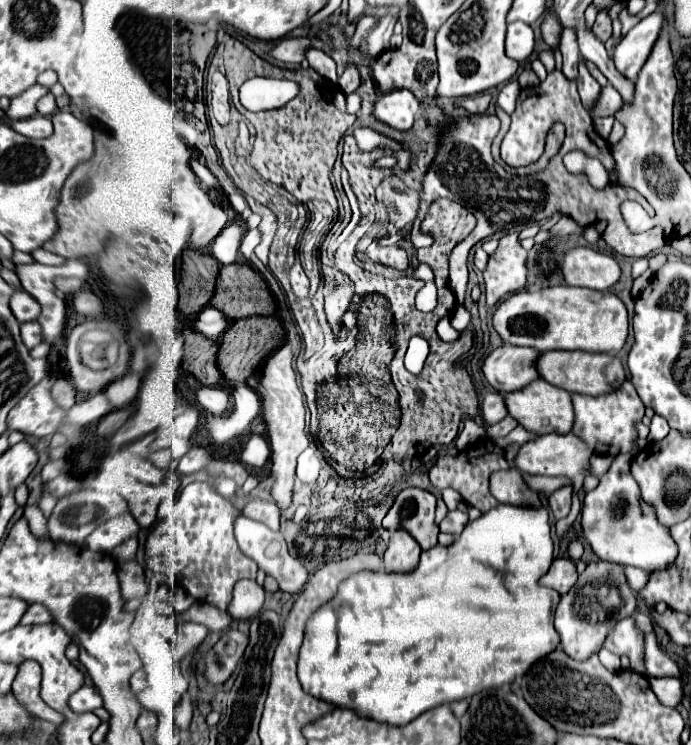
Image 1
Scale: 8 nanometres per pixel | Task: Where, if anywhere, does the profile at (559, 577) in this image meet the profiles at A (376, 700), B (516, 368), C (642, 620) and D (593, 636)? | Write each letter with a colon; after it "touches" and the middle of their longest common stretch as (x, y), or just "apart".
A: touches (546, 572)
B: apart
C: apart
D: touches (572, 586)

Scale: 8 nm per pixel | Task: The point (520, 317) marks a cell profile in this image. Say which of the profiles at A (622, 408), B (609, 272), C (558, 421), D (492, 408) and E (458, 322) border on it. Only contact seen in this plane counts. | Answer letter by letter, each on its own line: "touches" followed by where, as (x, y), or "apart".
A: apart
B: touches (586, 288)
C: apart
D: apart
E: apart

